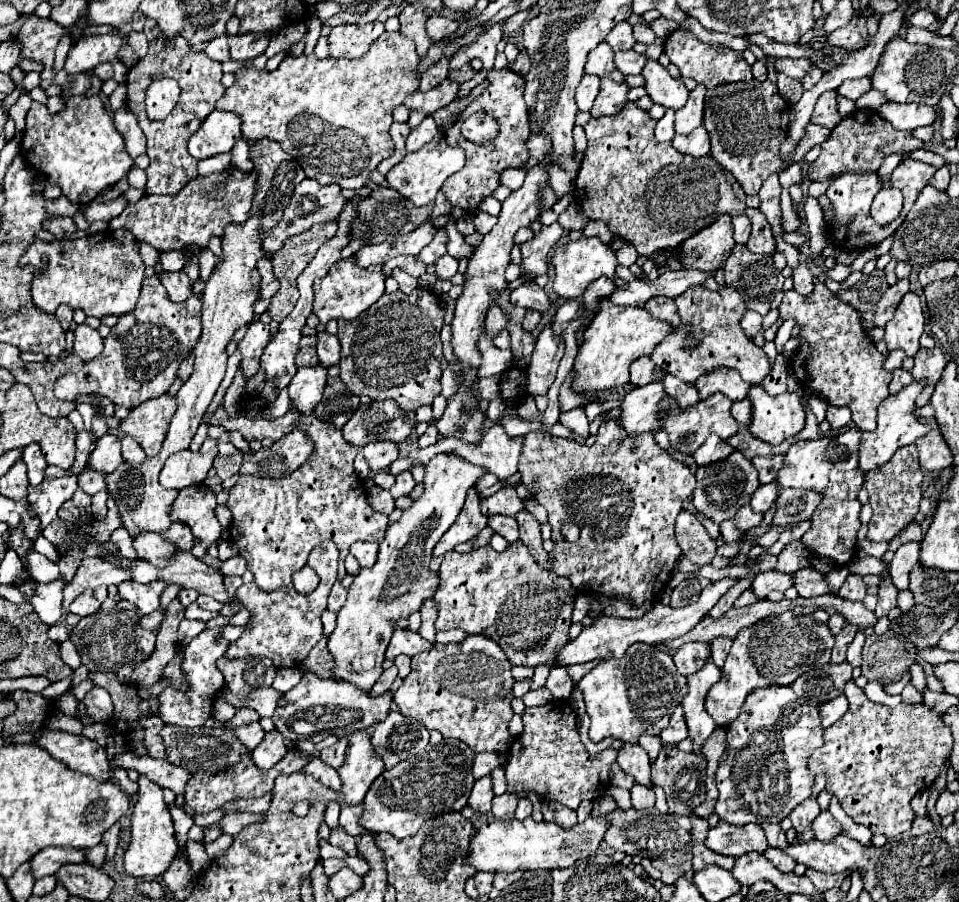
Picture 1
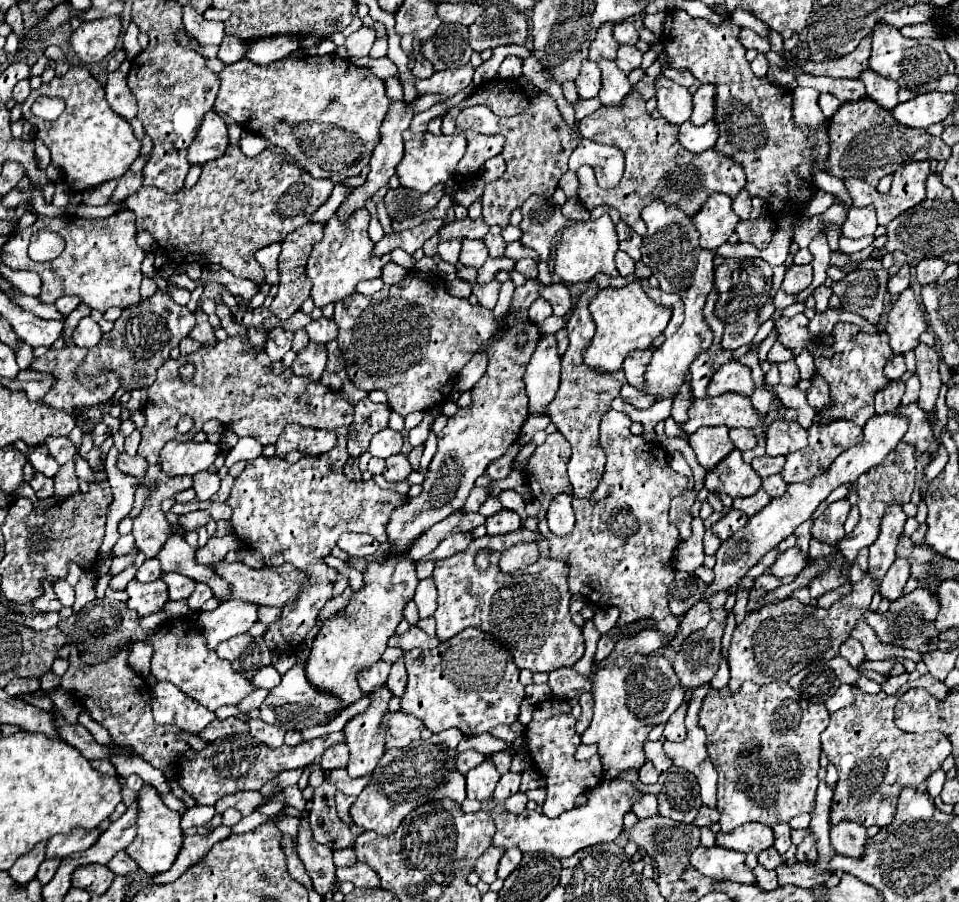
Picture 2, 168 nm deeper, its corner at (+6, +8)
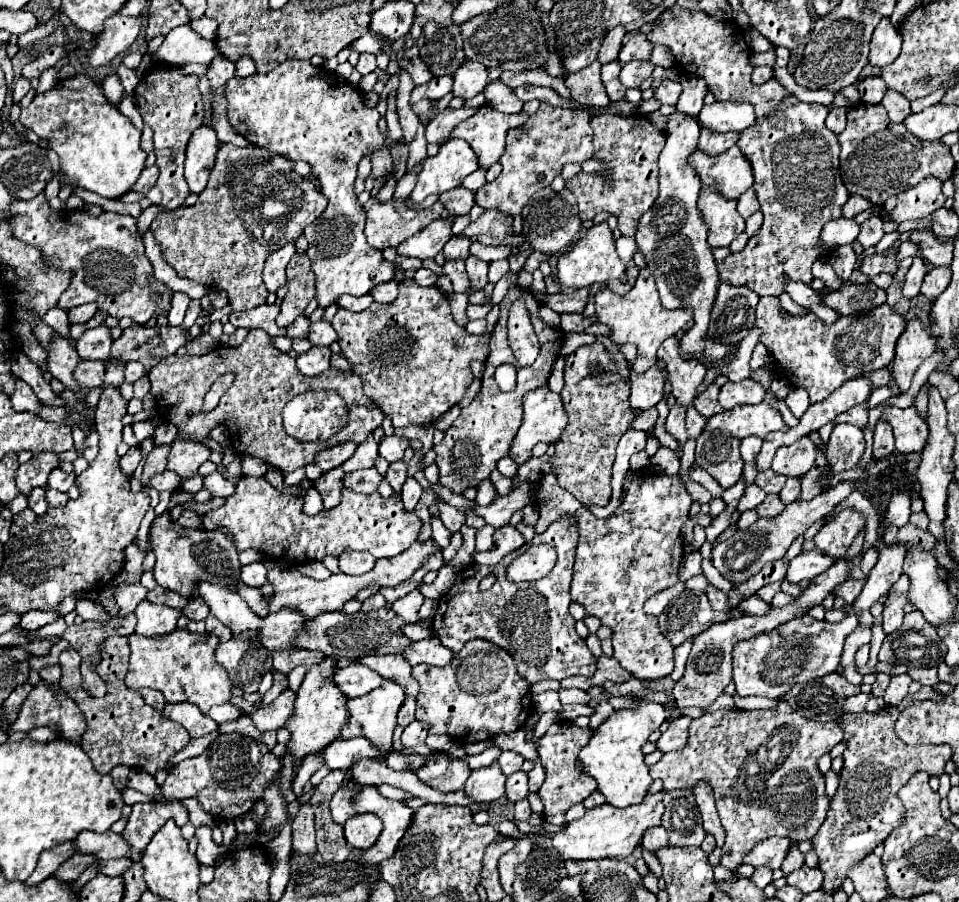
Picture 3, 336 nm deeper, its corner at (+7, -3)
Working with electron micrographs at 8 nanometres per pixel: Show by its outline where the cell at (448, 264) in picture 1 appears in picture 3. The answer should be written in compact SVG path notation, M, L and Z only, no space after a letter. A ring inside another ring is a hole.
M452 236L446 242L442 254L446 260L466 260L470 256L470 240L460 238L460 236Z

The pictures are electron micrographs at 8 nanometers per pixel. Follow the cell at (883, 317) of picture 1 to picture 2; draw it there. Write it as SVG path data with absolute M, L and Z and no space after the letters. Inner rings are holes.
M905 263L903 267L901 267L901 271L895 275L895 277L891 277L889 279L889 293L893 295L893 297L897 297L901 291L905 291L907 287L909 287L909 265Z

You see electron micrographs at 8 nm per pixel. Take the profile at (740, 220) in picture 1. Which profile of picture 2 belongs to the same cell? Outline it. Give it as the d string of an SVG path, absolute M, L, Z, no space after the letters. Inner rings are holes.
M741 189L739 195L733 199L733 211L741 219L749 219L749 213L751 213L751 195L745 189Z

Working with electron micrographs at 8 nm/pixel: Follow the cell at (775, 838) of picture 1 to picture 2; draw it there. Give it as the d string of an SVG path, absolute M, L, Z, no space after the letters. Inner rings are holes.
M775 823L773 825L773 831L775 831L775 849L785 855L787 849L791 847L791 827L787 823Z

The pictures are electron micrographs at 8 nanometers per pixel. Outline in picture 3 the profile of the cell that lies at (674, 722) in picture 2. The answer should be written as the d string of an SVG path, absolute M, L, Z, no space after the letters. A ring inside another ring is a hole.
M680 716L676 720L670 722L668 730L662 732L662 736L658 738L656 746L662 752L676 752L676 750L684 750L686 742L688 742L688 724L690 724L690 716Z

